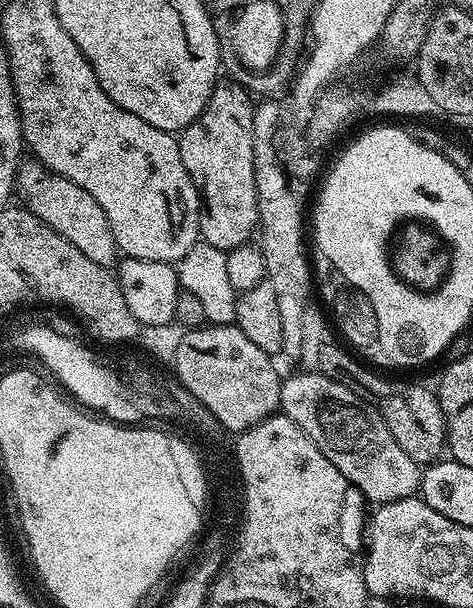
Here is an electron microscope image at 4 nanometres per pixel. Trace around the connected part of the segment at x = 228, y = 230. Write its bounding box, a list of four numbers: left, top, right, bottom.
[177,79,260,251]

